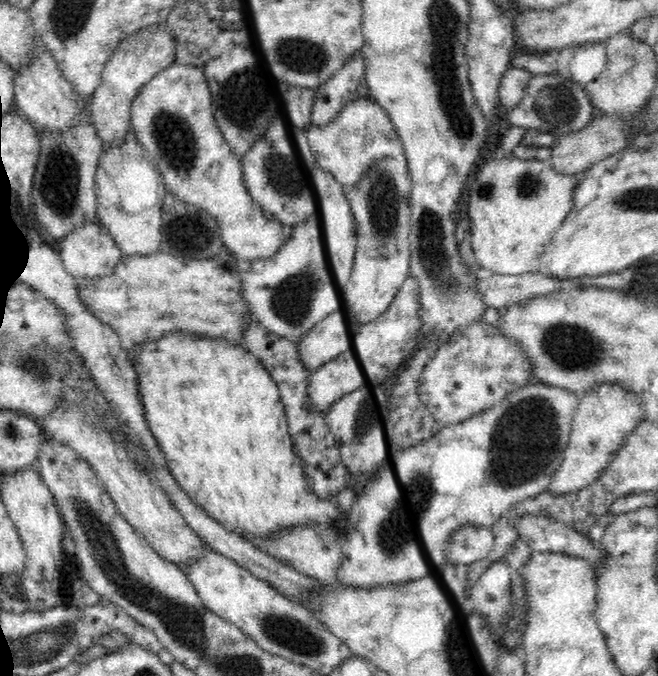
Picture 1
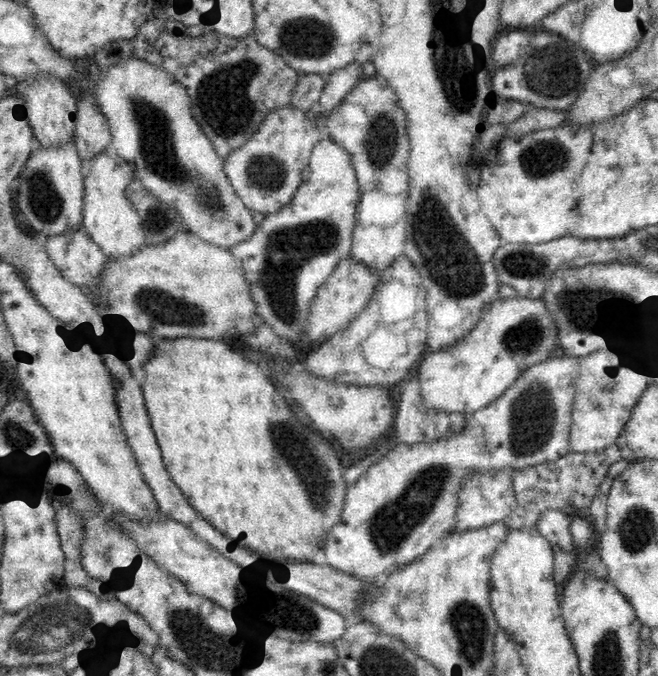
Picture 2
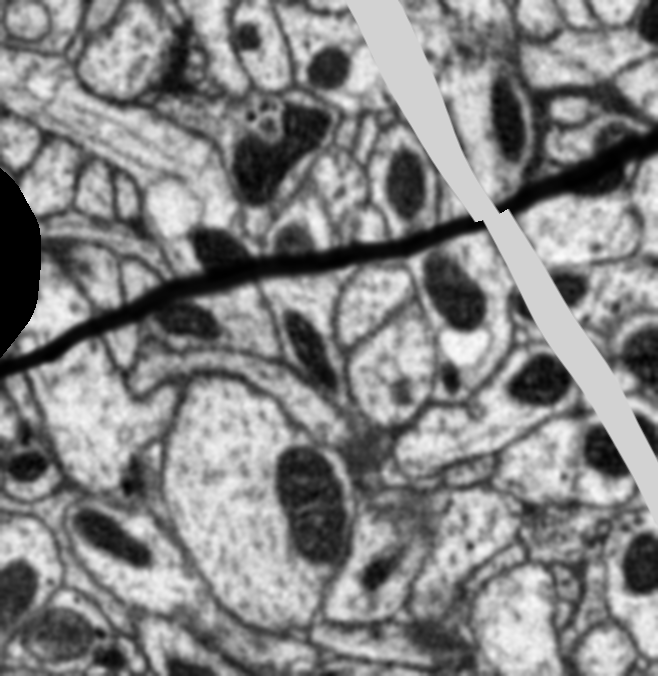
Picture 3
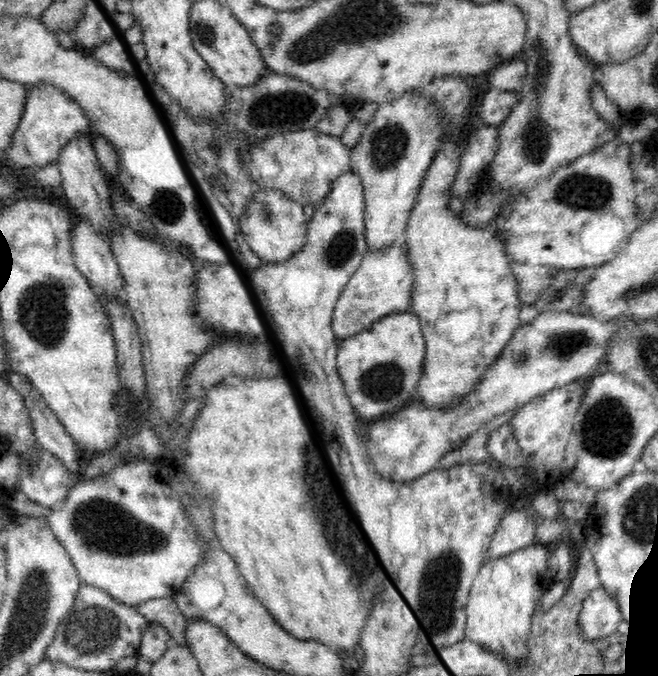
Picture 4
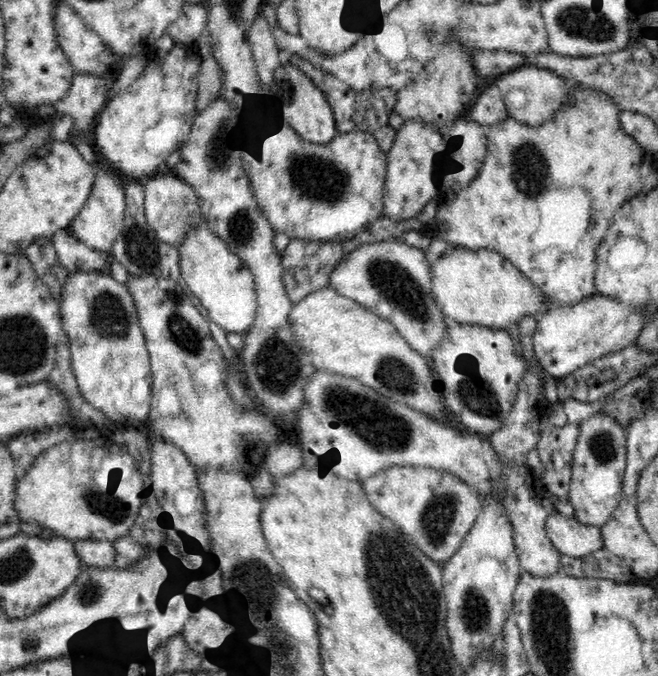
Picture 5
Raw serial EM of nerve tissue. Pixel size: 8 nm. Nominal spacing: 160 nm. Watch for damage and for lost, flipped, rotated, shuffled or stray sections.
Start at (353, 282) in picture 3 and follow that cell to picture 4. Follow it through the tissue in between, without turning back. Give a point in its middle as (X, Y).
(382, 287)

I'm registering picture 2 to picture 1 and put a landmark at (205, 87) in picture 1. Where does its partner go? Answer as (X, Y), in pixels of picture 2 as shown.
(174, 86)

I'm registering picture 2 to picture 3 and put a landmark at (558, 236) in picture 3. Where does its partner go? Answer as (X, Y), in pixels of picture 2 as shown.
(529, 219)

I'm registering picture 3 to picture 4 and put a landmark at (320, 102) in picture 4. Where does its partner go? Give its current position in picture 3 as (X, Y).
(350, 116)

